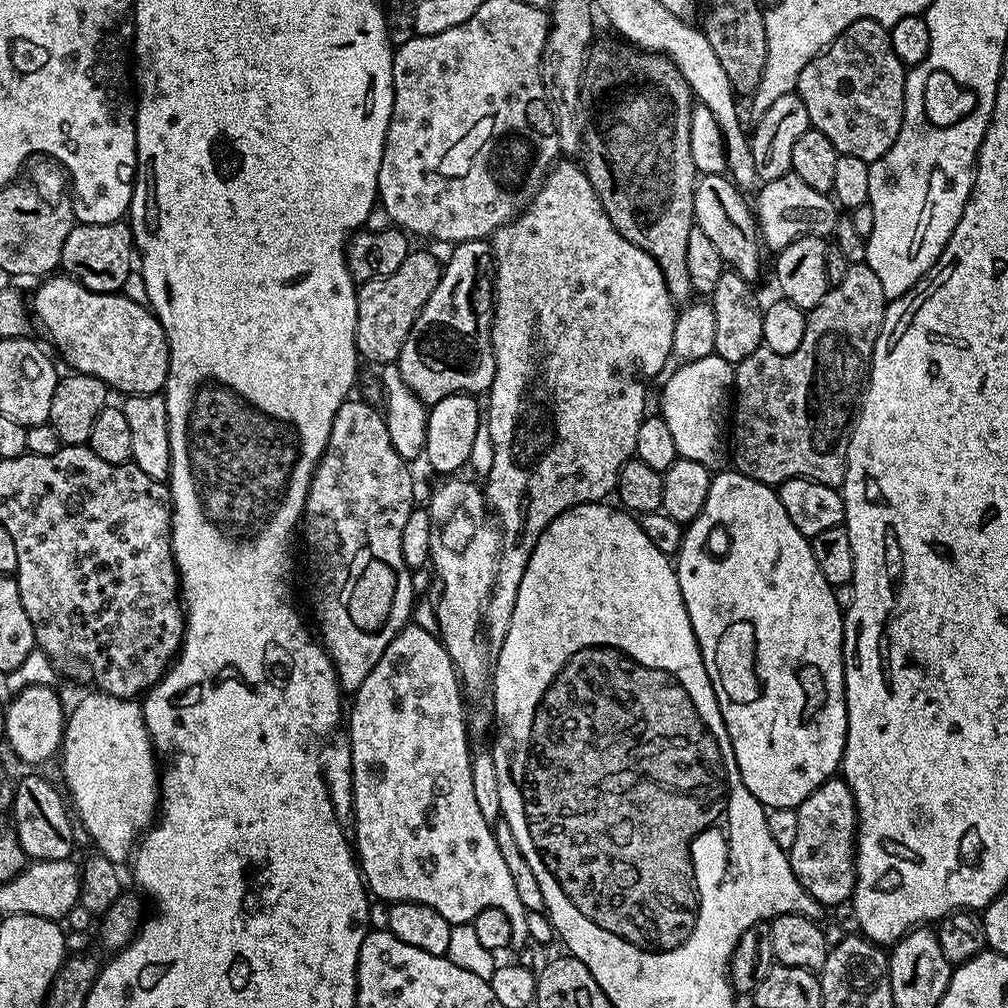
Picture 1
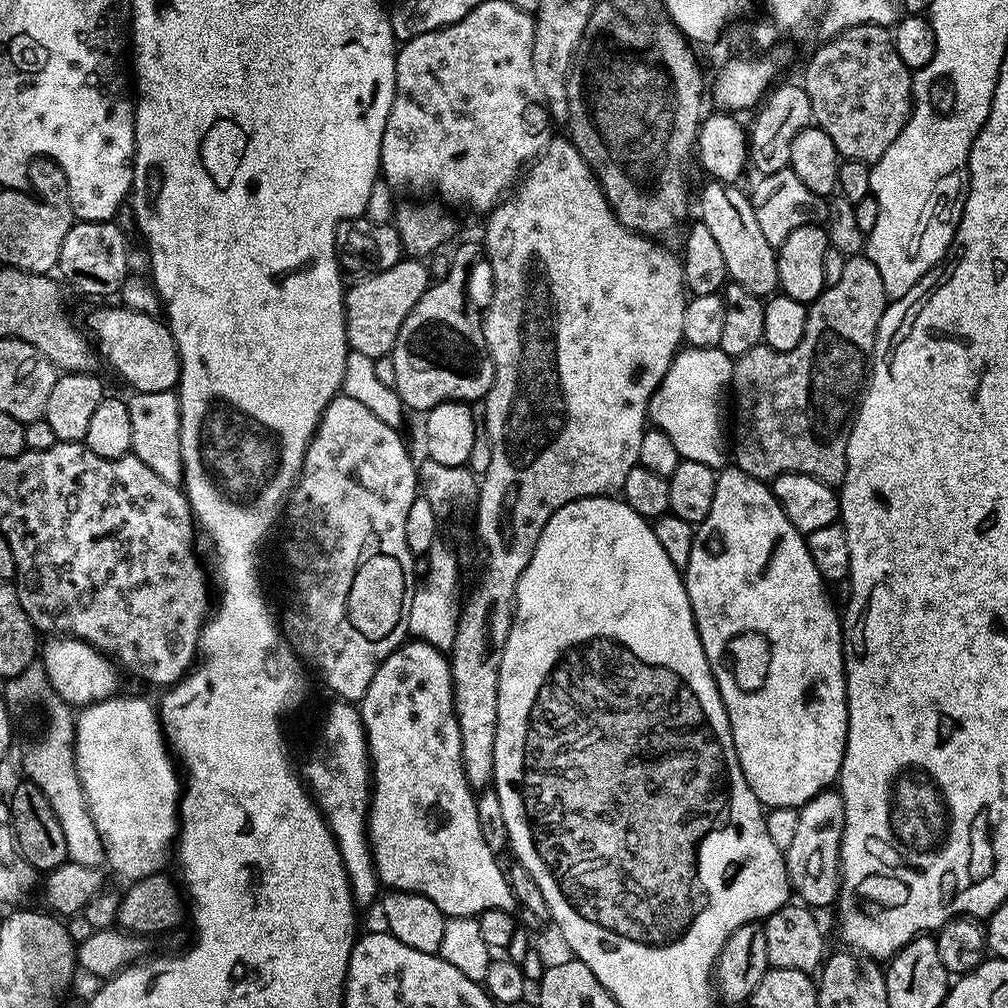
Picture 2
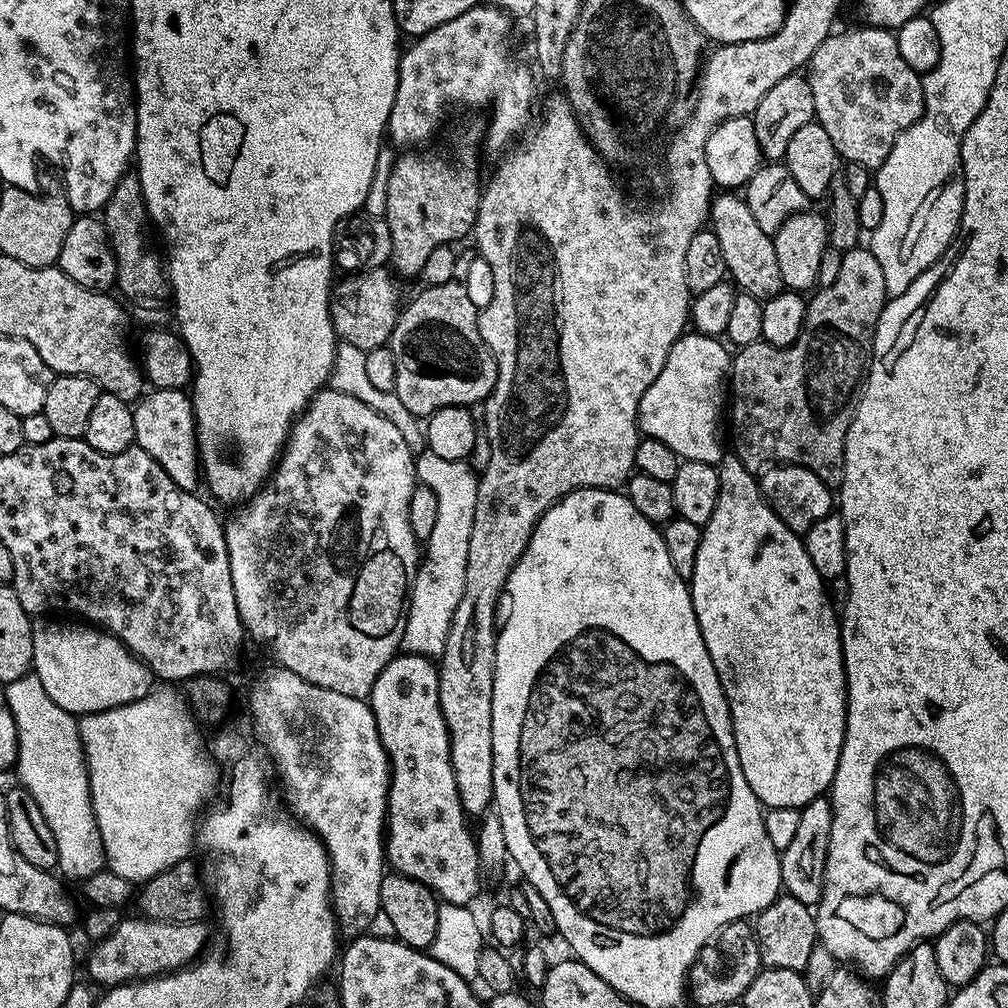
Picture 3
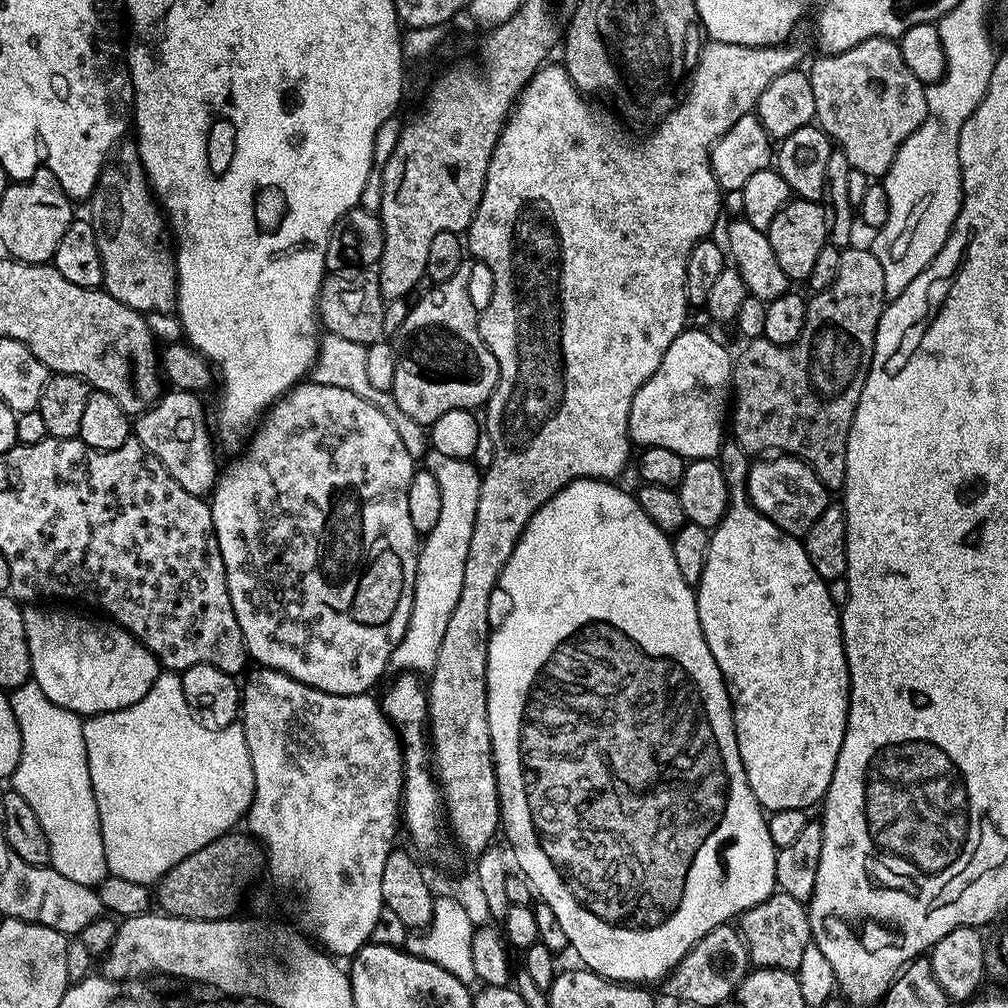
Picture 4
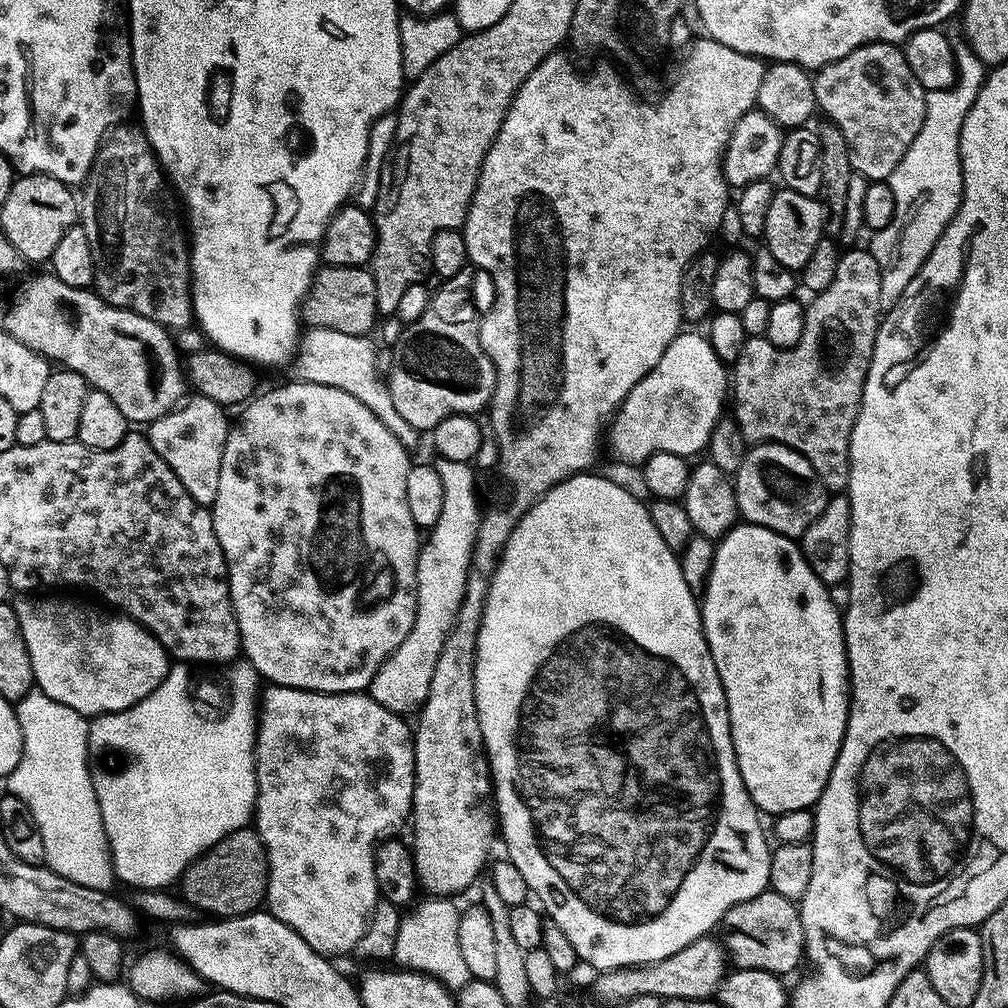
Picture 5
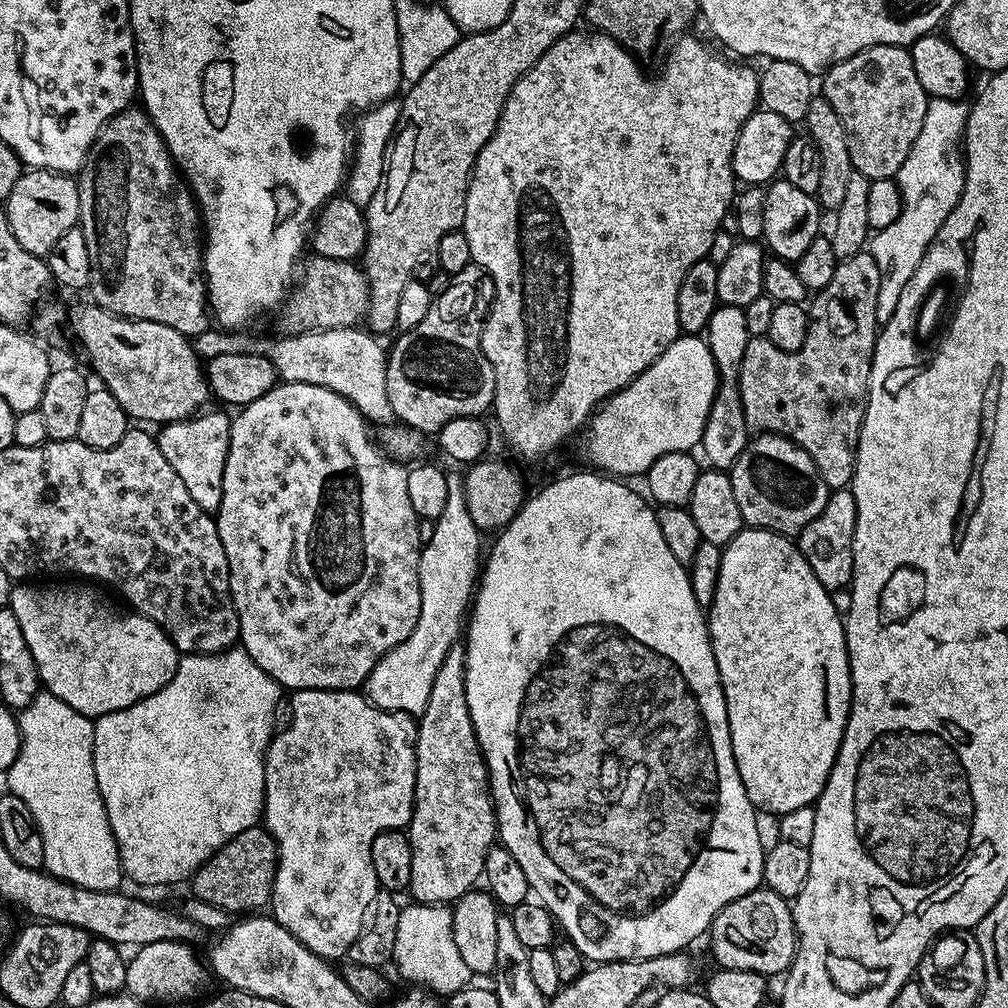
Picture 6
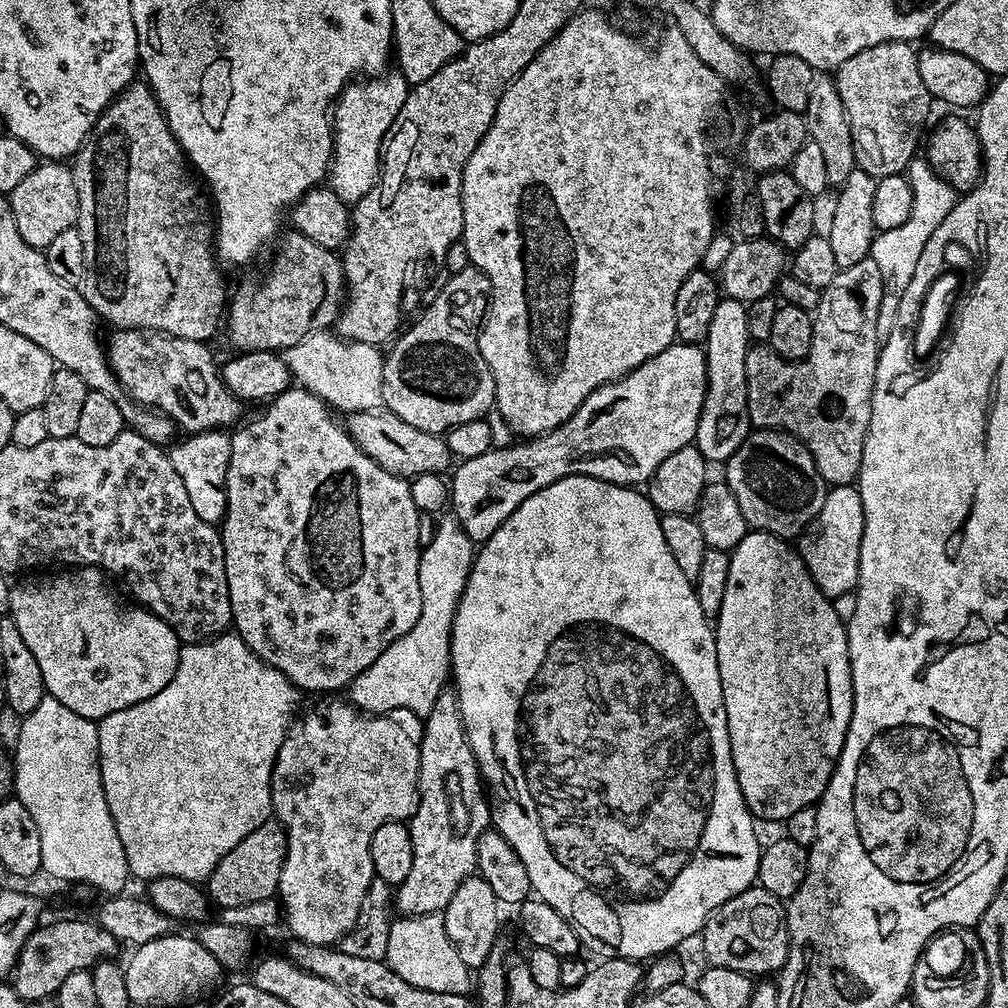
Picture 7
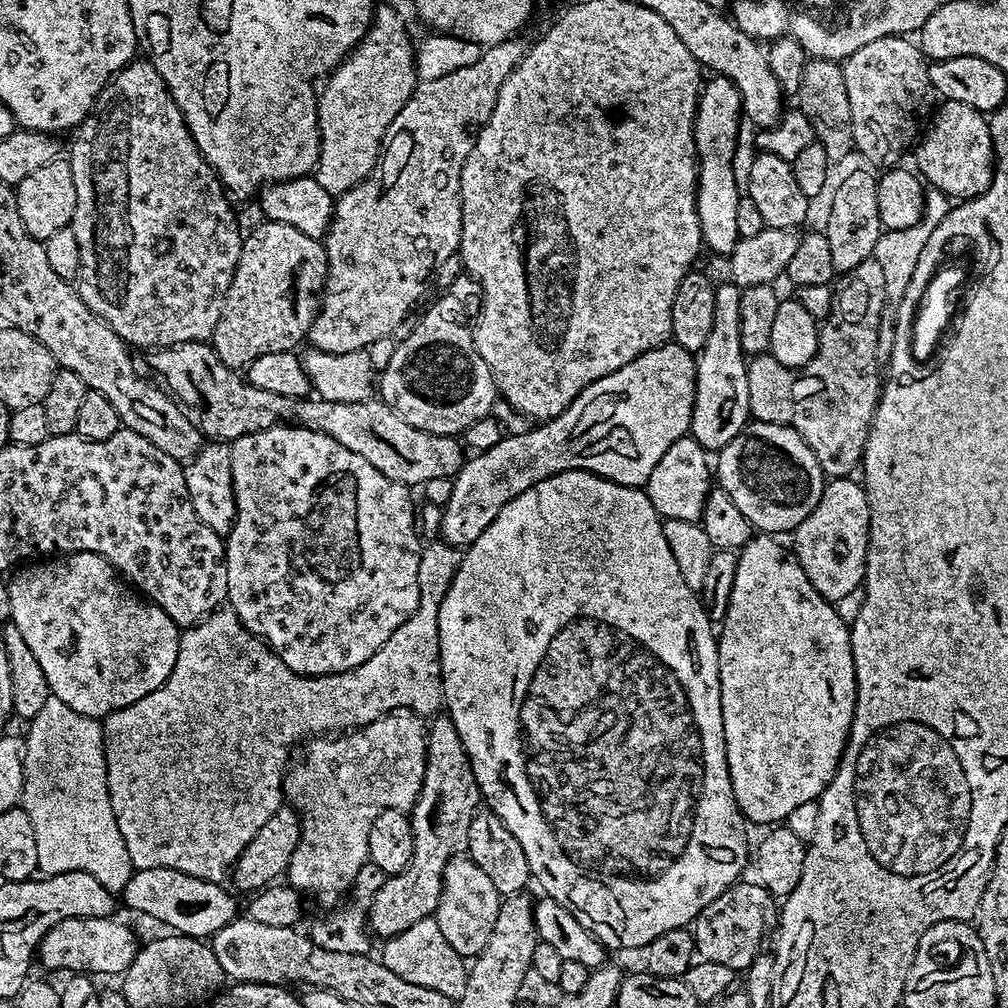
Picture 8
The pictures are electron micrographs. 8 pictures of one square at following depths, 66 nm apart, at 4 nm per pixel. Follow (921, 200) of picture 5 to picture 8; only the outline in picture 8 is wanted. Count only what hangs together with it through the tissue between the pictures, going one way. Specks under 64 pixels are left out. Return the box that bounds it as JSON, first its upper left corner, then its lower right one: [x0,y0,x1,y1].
[874,191,949,362]

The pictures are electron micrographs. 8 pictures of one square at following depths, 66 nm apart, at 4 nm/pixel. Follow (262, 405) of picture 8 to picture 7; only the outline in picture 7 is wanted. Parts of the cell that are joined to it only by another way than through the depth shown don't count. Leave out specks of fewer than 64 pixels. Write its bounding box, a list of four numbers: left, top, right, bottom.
[106,328,454,478]

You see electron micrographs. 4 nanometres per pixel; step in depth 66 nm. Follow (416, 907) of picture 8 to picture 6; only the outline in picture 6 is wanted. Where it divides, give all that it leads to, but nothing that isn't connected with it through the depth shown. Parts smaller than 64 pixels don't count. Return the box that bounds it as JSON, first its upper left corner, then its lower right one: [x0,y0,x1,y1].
[407,646,498,905]

